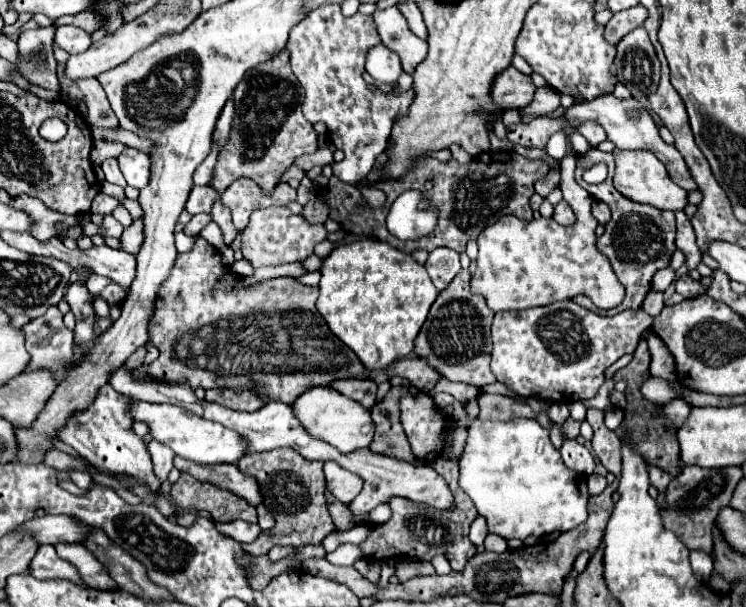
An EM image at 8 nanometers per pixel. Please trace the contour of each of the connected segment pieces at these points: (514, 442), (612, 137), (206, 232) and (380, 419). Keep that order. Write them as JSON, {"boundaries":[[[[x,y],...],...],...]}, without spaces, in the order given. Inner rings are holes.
{"boundaries":[[[[455,413],[455,421],[457,421],[457,425],[467,425],[467,433],[469,433],[465,451],[463,451],[461,459],[459,459],[459,467],[461,467],[459,485],[461,485],[461,489],[471,497],[471,501],[475,503],[479,515],[485,517],[489,533],[501,535],[503,539],[521,539],[521,541],[523,541],[523,539],[527,539],[529,535],[533,535],[533,537],[543,537],[543,535],[547,535],[547,533],[551,533],[551,531],[557,531],[557,529],[559,529],[559,531],[569,531],[569,529],[573,529],[575,525],[583,523],[583,521],[587,519],[587,499],[589,499],[589,493],[587,493],[587,479],[585,479],[585,475],[575,473],[575,471],[571,471],[571,469],[565,467],[565,463],[563,463],[563,459],[561,459],[561,453],[559,453],[559,451],[551,445],[551,441],[549,441],[549,431],[543,429],[537,421],[533,421],[533,419],[513,419],[513,421],[507,421],[507,423],[501,423],[501,421],[495,421],[495,423],[493,423],[493,421],[473,419],[471,425],[469,425],[469,419],[467,419],[465,413]]],[[[603,95],[603,97],[597,97],[593,101],[587,101],[587,103],[579,103],[579,105],[569,107],[565,111],[565,117],[567,117],[567,121],[569,121],[569,125],[573,129],[579,127],[581,123],[589,121],[589,119],[601,123],[603,129],[605,129],[605,133],[607,133],[607,137],[609,137],[609,141],[613,141],[619,149],[647,149],[647,151],[655,153],[657,159],[663,161],[663,165],[667,165],[667,171],[669,171],[671,179],[679,187],[683,187],[685,191],[699,189],[697,183],[693,181],[693,177],[691,177],[691,173],[689,173],[689,169],[687,169],[687,165],[685,165],[685,161],[681,157],[681,153],[673,145],[667,145],[659,137],[659,129],[653,123],[649,111],[637,99],[633,99],[633,97],[631,99],[617,99],[615,95]]],[[[209,223],[199,235],[201,235],[207,243],[211,243],[213,247],[217,247],[217,249],[223,249],[223,247],[225,247],[223,237],[221,237],[221,233],[219,233],[219,227],[217,227],[215,223]]],[[[391,387],[391,391],[385,395],[381,403],[371,407],[373,421],[375,421],[375,437],[369,445],[371,451],[389,455],[401,461],[407,461],[411,465],[423,465],[411,451],[411,445],[407,437],[403,435],[403,427],[399,421],[399,399],[407,393],[407,387]]]]}

